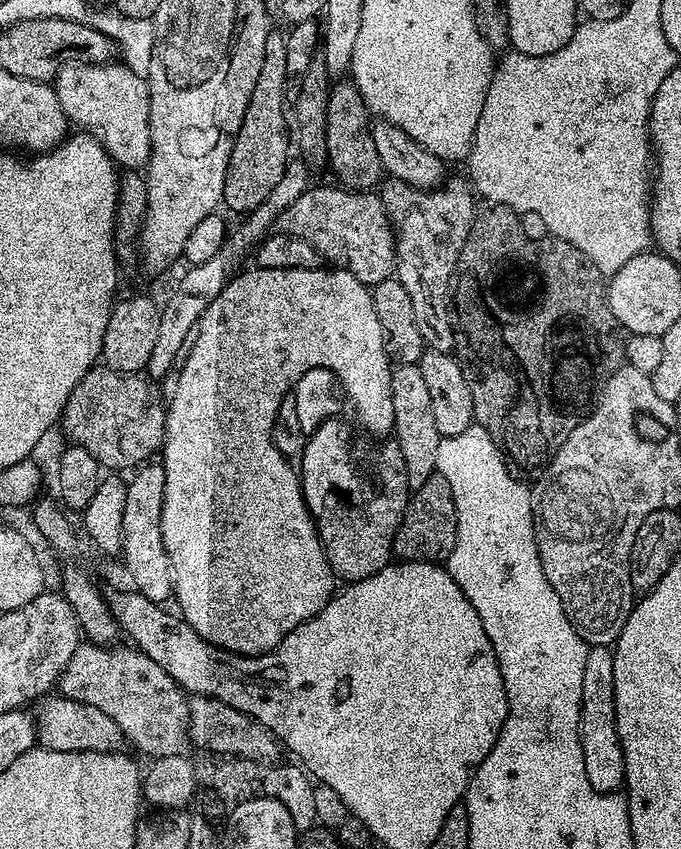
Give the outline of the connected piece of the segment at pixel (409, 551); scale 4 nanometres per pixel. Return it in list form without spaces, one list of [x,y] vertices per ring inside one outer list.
[[[439,474],[431,475],[425,475],[422,486],[408,496],[404,517],[392,543],[392,555],[397,561],[444,562],[456,545],[456,507],[450,494],[450,482],[446,482],[446,478]]]

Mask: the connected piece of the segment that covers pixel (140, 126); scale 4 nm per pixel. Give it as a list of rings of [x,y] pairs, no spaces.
[[[68,62],[56,72],[54,87],[56,97],[62,106],[64,115],[73,125],[77,124],[81,133],[92,136],[121,169],[140,170],[147,165],[150,142],[150,102],[148,101],[148,82],[145,77],[134,74],[134,70],[125,68],[123,63],[107,62],[90,64],[85,62]]]

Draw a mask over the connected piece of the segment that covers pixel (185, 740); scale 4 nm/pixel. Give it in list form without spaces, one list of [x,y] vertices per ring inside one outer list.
[[[84,642],[77,647],[68,663],[64,665],[64,670],[60,674],[58,681],[59,695],[77,700],[83,704],[94,706],[94,710],[102,710],[102,714],[106,714],[110,718],[114,718],[114,722],[120,727],[121,737],[125,741],[128,740],[140,752],[145,752],[148,758],[155,758],[157,756],[182,756],[185,755],[186,749],[189,747],[190,737],[188,734],[188,700],[185,693],[182,691],[181,685],[174,682],[174,678],[170,678],[170,674],[166,674],[166,670],[162,670],[162,666],[158,666],[158,662],[154,662],[154,658],[146,658],[146,654],[136,651],[135,647],[127,646],[128,648],[112,648],[102,644],[95,644],[93,642]]]

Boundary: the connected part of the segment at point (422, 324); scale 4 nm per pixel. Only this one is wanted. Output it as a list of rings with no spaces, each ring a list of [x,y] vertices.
[[[388,176],[379,185],[378,195],[396,238],[394,276],[410,294],[414,322],[421,338],[427,347],[452,352],[458,336],[450,319],[450,289],[454,284],[458,254],[470,234],[472,219],[478,215],[478,204],[472,201],[474,192],[467,183],[447,184],[439,190],[421,190]]]

